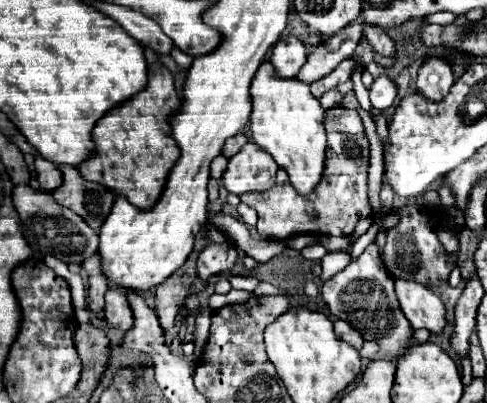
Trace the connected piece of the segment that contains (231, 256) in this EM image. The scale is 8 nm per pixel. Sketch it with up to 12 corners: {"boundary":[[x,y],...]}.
{"boundary":[[207,244],[197,260],[199,278],[229,272],[237,248]]}

